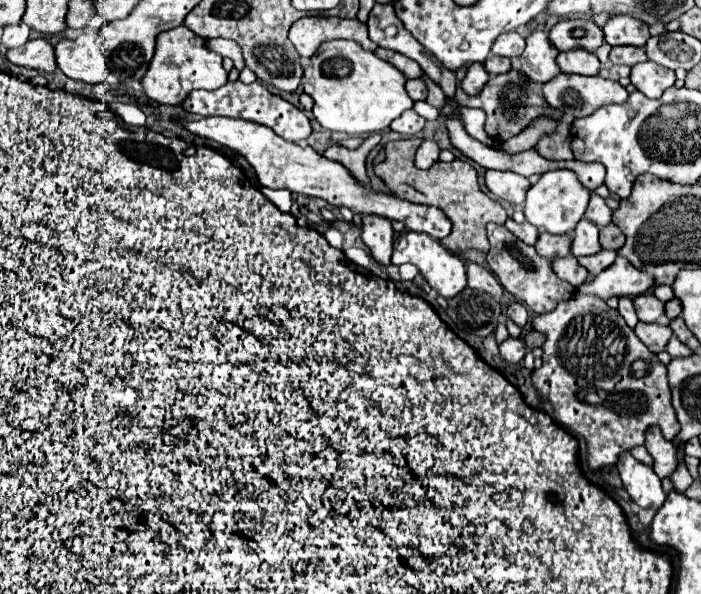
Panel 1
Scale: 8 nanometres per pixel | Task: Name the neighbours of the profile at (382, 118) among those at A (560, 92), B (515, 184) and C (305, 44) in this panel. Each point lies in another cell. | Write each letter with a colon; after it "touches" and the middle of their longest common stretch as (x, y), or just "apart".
A: apart
B: apart
C: touches (339, 39)

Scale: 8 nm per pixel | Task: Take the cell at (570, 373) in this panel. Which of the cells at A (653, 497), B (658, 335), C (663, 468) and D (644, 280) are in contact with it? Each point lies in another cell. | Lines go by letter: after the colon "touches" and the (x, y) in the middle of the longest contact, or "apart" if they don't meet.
A: touches (619, 455)
B: touches (643, 343)
C: touches (661, 432)
D: touches (591, 294)

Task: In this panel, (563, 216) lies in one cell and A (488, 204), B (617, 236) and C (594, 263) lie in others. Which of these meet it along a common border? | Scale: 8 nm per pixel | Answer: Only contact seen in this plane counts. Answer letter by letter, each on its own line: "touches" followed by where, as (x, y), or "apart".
A: apart
B: apart
C: apart

